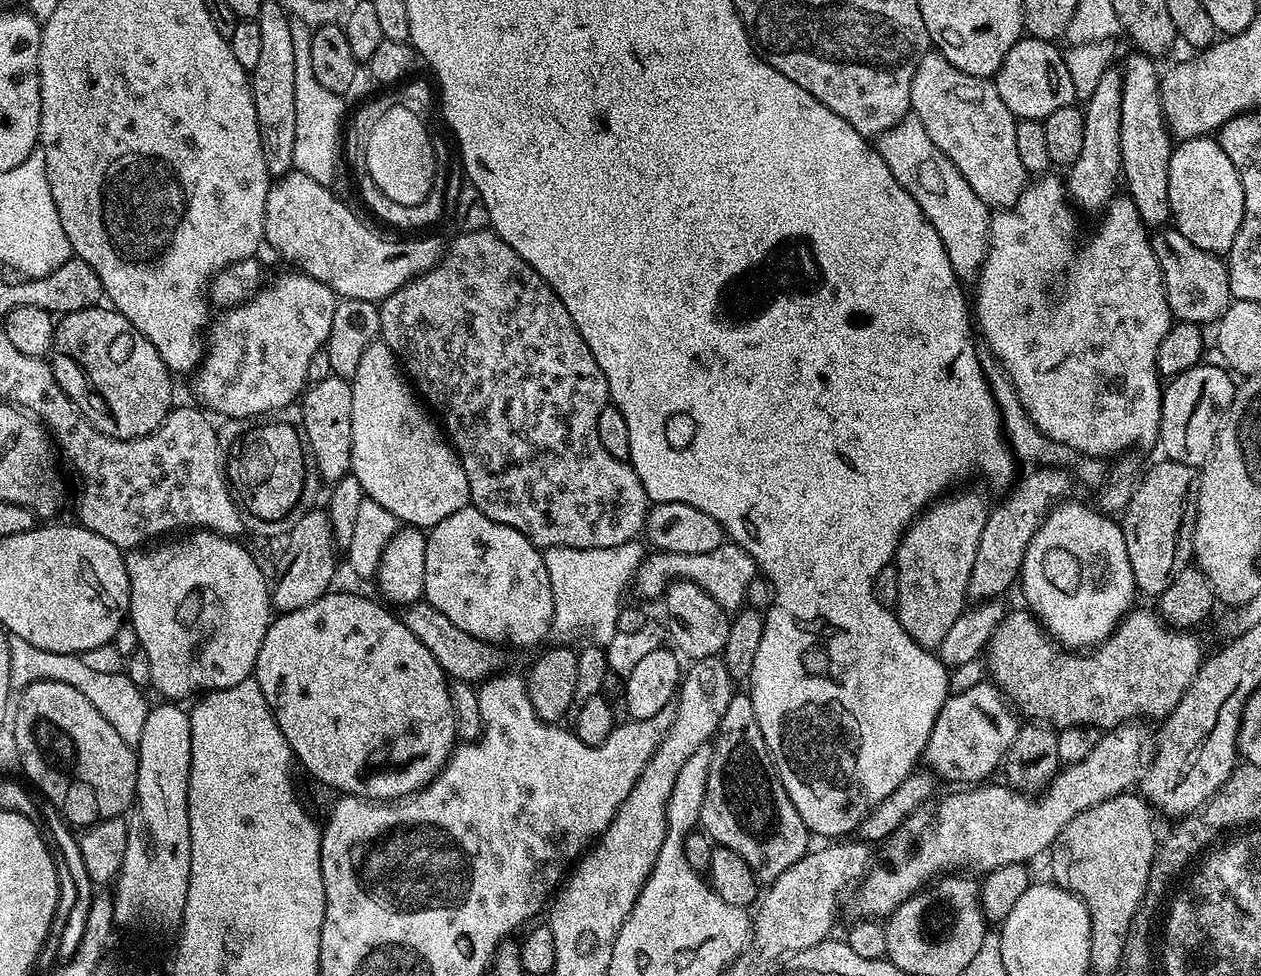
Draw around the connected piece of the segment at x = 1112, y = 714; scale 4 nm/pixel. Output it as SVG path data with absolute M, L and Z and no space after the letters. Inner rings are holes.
M1138 608L1129 611L1104 643L1088 651L1069 650L1057 644L1031 611L1007 611L988 640L987 675L1021 717L1028 716L1024 718L1057 730L1085 726L1111 730L1121 724L1139 721L1139 716L1163 718L1174 710L1174 706L1178 706L1182 694L1186 694L1190 682L1194 682L1206 659L1206 651L1195 636L1195 631L1170 628L1155 611L1147 612L1144 608Z

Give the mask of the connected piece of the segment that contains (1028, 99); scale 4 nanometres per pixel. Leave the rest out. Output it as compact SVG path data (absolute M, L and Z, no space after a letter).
M1025 35L1014 46L1010 46L1010 54L1002 62L1002 66L996 71L994 83L998 90L998 98L1006 102L1006 110L1010 110L1013 116L1020 120L1043 120L1054 110L1059 108L1071 108L1077 103L1074 82L1070 82L1070 70L1066 70L1066 62L1062 52L1056 49L1057 45L1051 40L1039 40L1033 36Z

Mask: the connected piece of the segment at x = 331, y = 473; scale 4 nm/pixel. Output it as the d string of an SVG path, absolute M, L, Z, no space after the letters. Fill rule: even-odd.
M328 376L317 384L309 383L302 399L299 401L304 415L302 436L306 441L310 460L316 463L316 472L324 482L335 482L352 471L352 415L354 414L354 398L352 397L352 385L340 376Z

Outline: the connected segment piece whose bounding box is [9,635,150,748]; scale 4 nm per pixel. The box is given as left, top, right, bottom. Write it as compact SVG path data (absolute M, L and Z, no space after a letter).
M13 635L9 637L9 648L11 650L10 678L13 689L22 690L26 685L38 681L64 682L66 685L74 686L106 718L124 742L133 748L139 744L150 704L147 704L143 696L145 693L131 682L123 671L112 674L93 671L83 665L77 653L42 650L40 647L30 646L24 639Z

